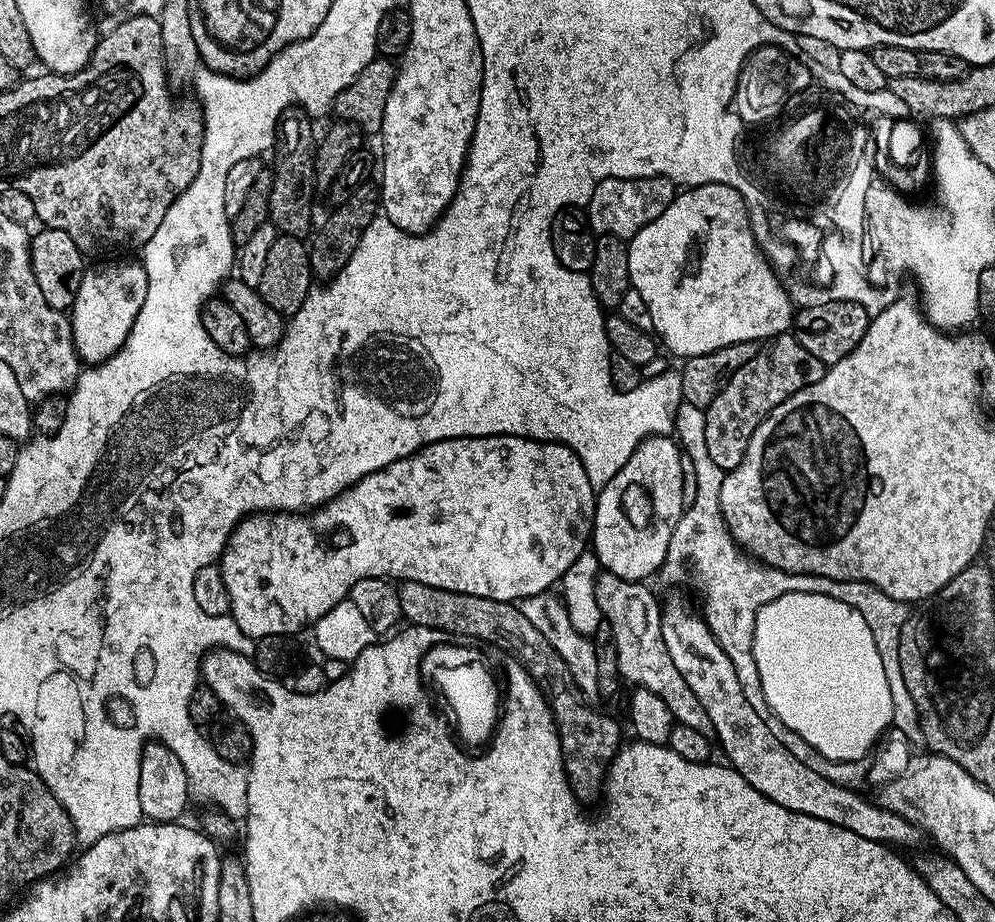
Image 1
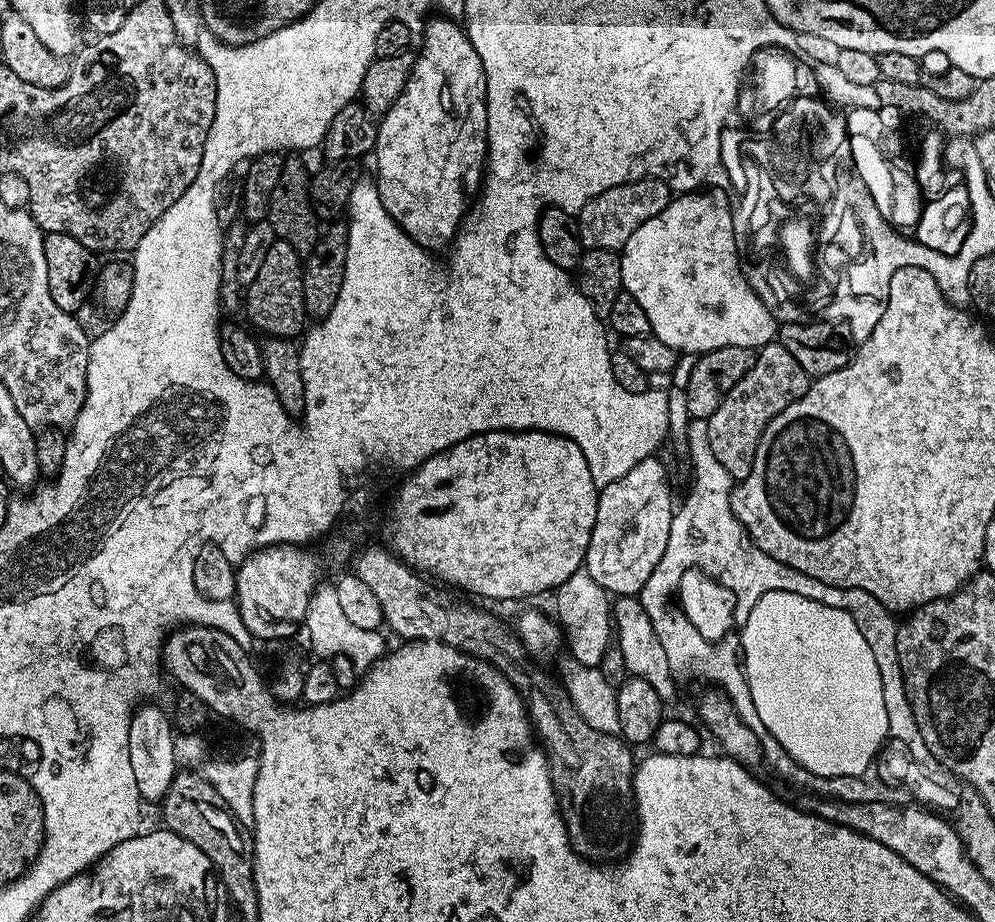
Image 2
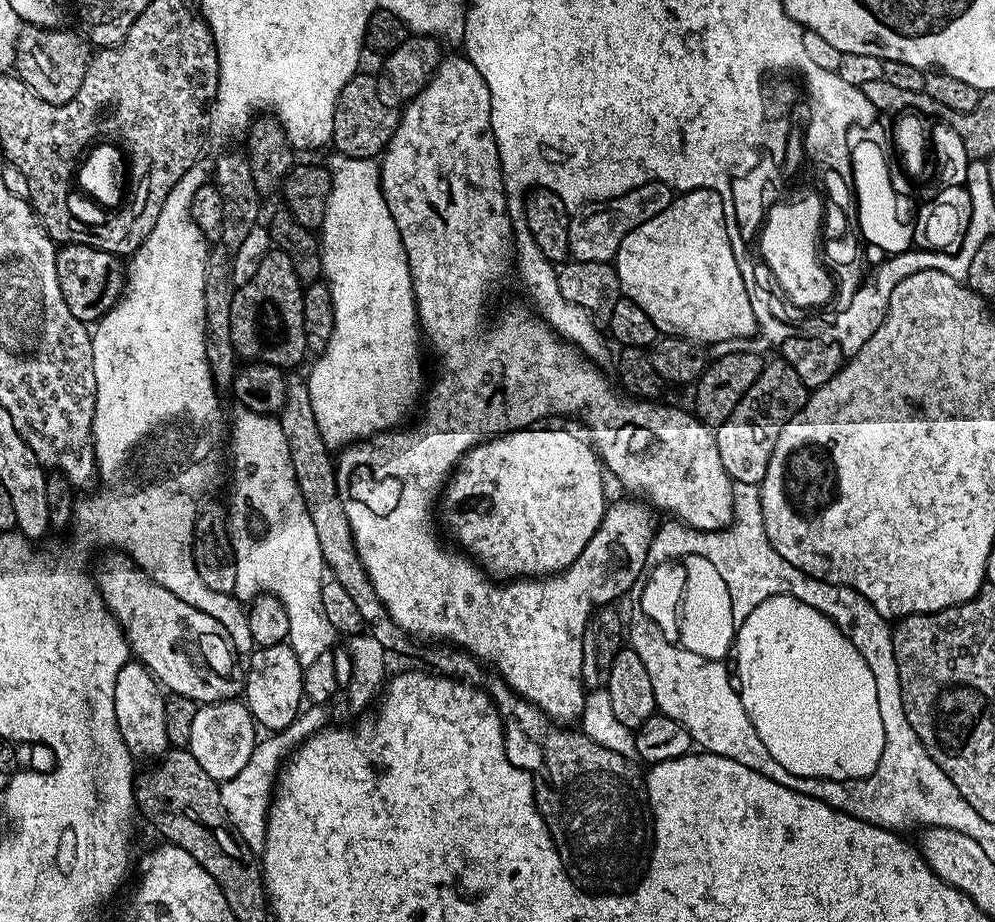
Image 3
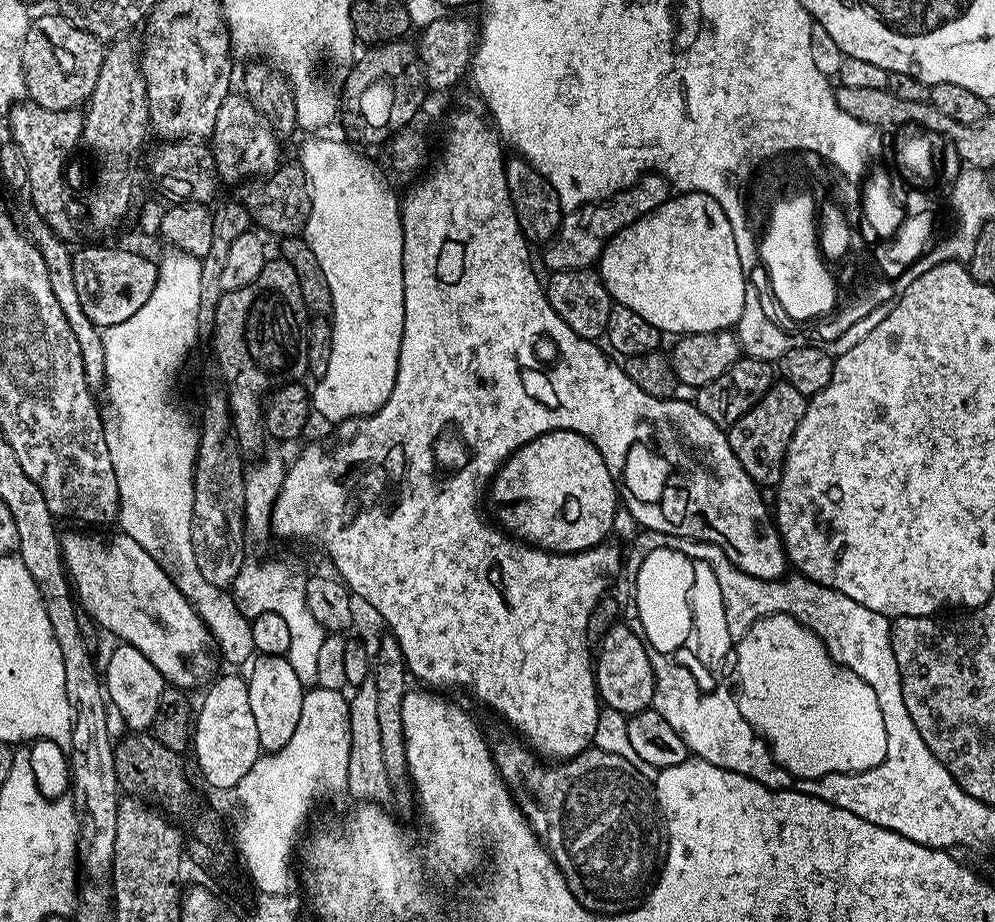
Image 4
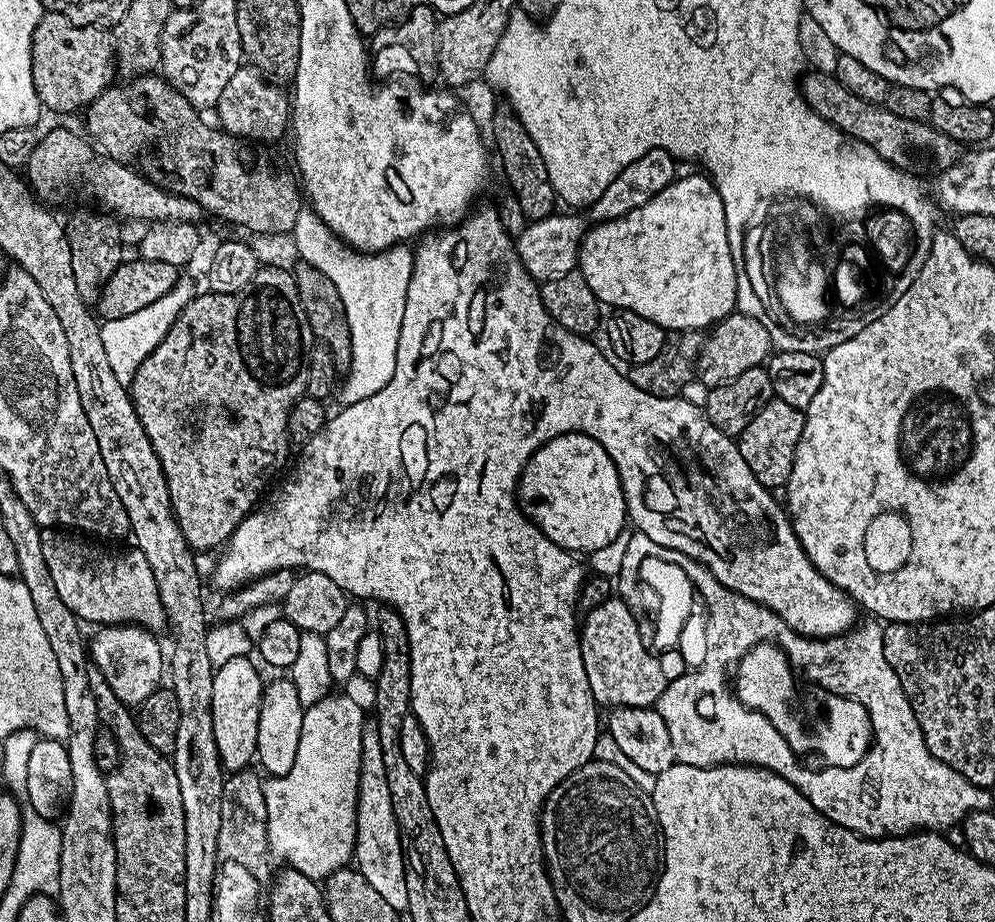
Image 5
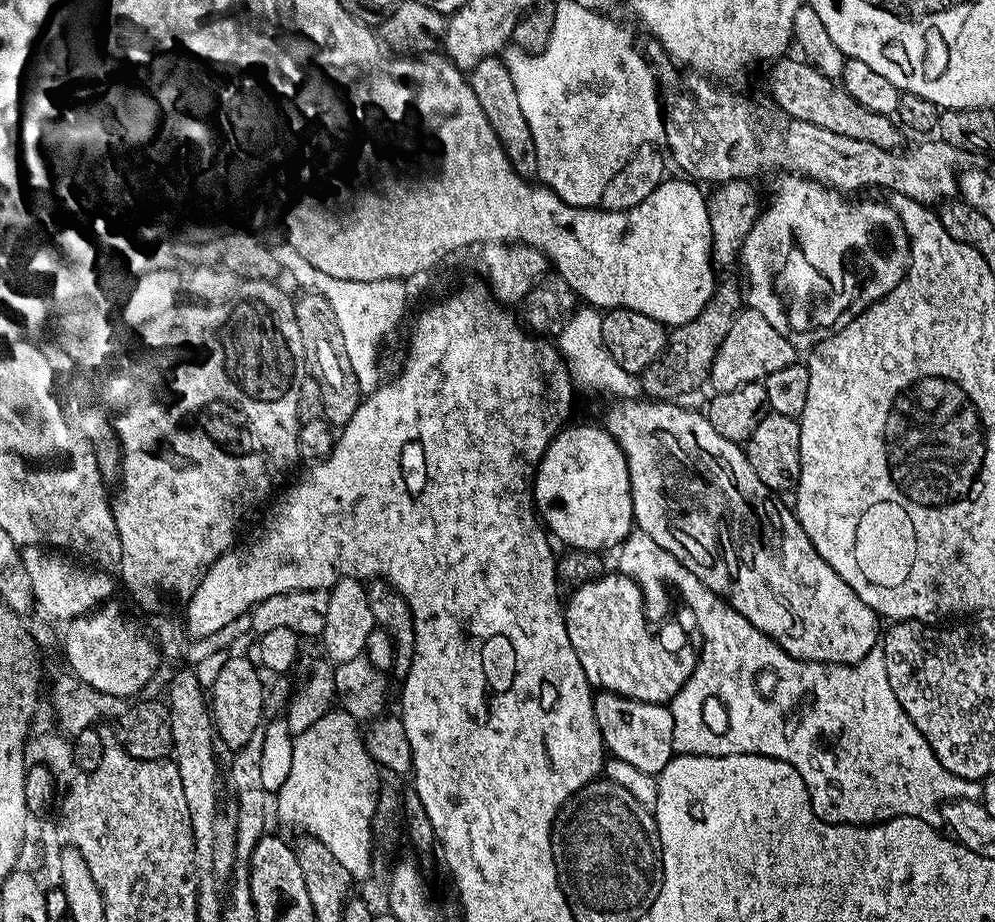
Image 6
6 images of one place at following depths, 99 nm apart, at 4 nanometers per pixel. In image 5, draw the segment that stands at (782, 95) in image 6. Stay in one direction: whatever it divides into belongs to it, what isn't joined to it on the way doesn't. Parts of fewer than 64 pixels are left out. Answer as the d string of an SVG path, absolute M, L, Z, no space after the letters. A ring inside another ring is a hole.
M809 71L803 77L803 84L803 103L807 104L819 119L830 122L855 143L870 146L889 166L897 170L907 169L907 157L904 152L907 144L911 143L919 144L929 151L935 152L937 169L940 170L956 163L962 155L960 143L957 140L951 140L946 134L942 134L942 130L935 128L931 122L900 118L884 104L866 102L862 98L858 98L858 94L850 94L850 90L846 90L846 86L842 86L842 82L838 82L833 73Z

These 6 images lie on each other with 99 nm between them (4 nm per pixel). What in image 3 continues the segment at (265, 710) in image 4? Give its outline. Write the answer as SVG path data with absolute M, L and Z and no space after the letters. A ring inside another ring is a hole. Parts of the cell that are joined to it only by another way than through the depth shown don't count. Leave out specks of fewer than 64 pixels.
M274 642L265 648L257 647L246 660L246 679L242 696L247 708L261 729L269 733L280 732L296 720L305 703L304 667L298 662L294 650L286 642Z

